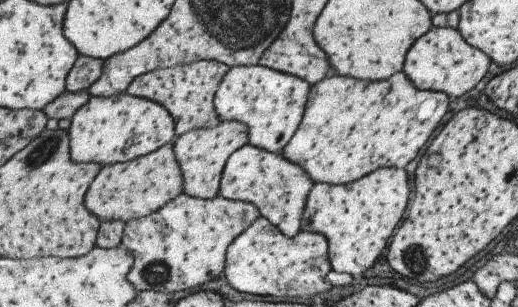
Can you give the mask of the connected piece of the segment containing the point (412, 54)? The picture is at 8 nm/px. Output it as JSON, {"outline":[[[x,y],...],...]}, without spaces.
{"outline":[[[432,25],[407,50],[401,72],[416,88],[446,93],[451,100],[467,93],[469,89],[473,89],[485,77],[491,62],[485,52],[471,47],[461,37],[456,27],[435,27]]]}

